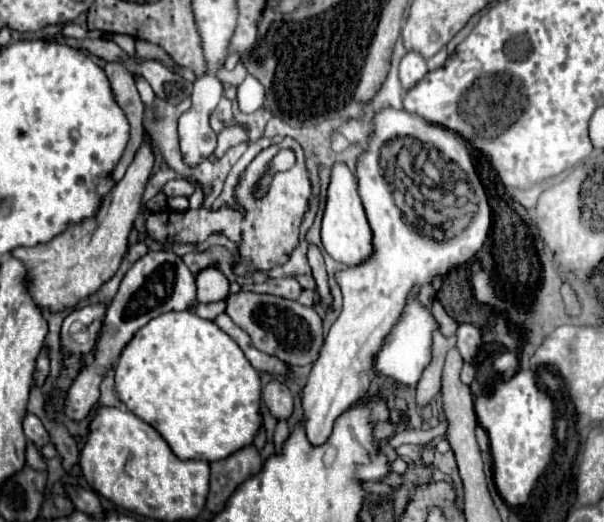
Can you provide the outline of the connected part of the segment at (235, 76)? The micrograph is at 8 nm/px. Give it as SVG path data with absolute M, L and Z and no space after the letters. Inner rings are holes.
M238 63L236 69L232 69L232 71L226 71L226 69L222 67L222 71L218 73L218 77L220 77L224 83L240 85L240 83L244 81L244 77L246 77L246 67L242 67L242 63Z

